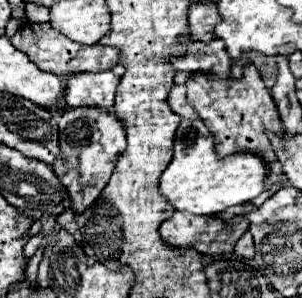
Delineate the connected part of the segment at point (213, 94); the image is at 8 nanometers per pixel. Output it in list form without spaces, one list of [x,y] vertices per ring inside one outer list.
[[[245,65],[243,79],[217,81],[217,77],[191,77],[187,81],[187,101],[213,133],[217,155],[221,159],[233,153],[255,153],[265,161],[269,171],[265,177],[265,189],[273,195],[283,187],[283,169],[275,157],[267,133],[277,133],[281,137],[285,131],[275,101],[271,99],[271,91],[265,87],[259,71],[253,65]]]

